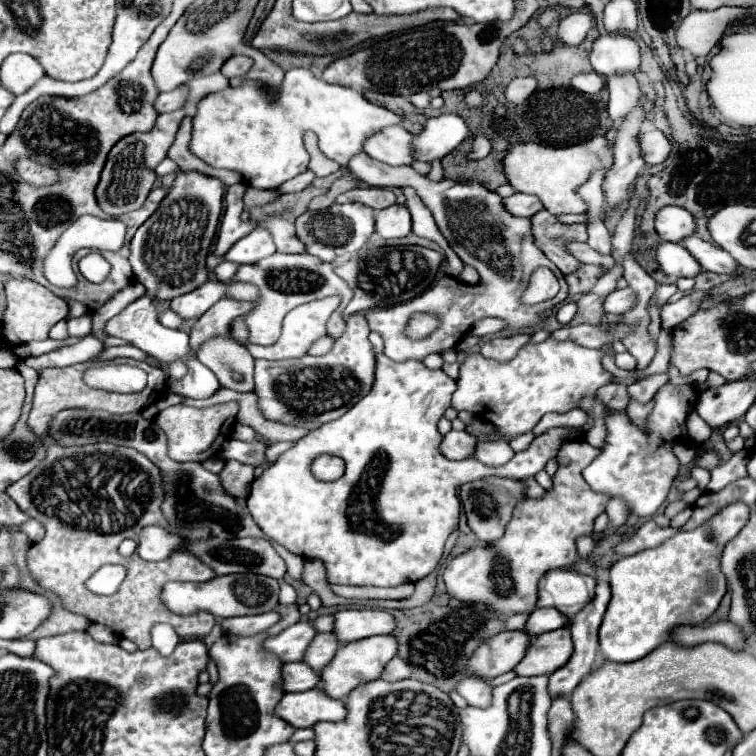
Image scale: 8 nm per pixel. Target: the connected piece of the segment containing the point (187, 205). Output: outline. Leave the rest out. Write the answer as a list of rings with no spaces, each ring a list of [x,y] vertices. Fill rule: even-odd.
[[[179,172],[161,206],[135,232],[129,244],[133,274],[135,280],[145,286],[147,296],[157,304],[187,294],[209,280],[205,260],[211,250],[211,238],[215,238],[217,232],[221,198],[223,182],[217,178],[197,172]],[[155,246],[161,246],[159,252],[155,252]]]

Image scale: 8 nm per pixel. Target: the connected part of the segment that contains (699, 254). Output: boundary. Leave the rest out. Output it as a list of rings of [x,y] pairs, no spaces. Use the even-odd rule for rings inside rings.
[[[687,236],[679,242],[697,262],[703,270],[709,272],[717,272],[717,274],[733,274],[737,270],[735,260],[731,260],[731,256],[727,256],[727,252],[723,252],[719,246],[701,240],[699,236]]]

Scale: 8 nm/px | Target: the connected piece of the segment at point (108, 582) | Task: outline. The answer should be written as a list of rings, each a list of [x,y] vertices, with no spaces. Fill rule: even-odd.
[[[103,566],[87,580],[85,586],[95,594],[113,594],[123,582],[123,578],[123,566]]]

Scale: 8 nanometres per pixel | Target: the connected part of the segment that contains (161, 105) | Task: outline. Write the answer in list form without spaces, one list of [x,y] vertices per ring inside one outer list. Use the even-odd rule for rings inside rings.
[[[183,86],[175,88],[173,92],[167,92],[167,94],[159,94],[157,100],[155,100],[155,110],[161,114],[161,112],[173,112],[177,108],[183,106],[185,102],[185,96],[187,96],[187,90]]]

